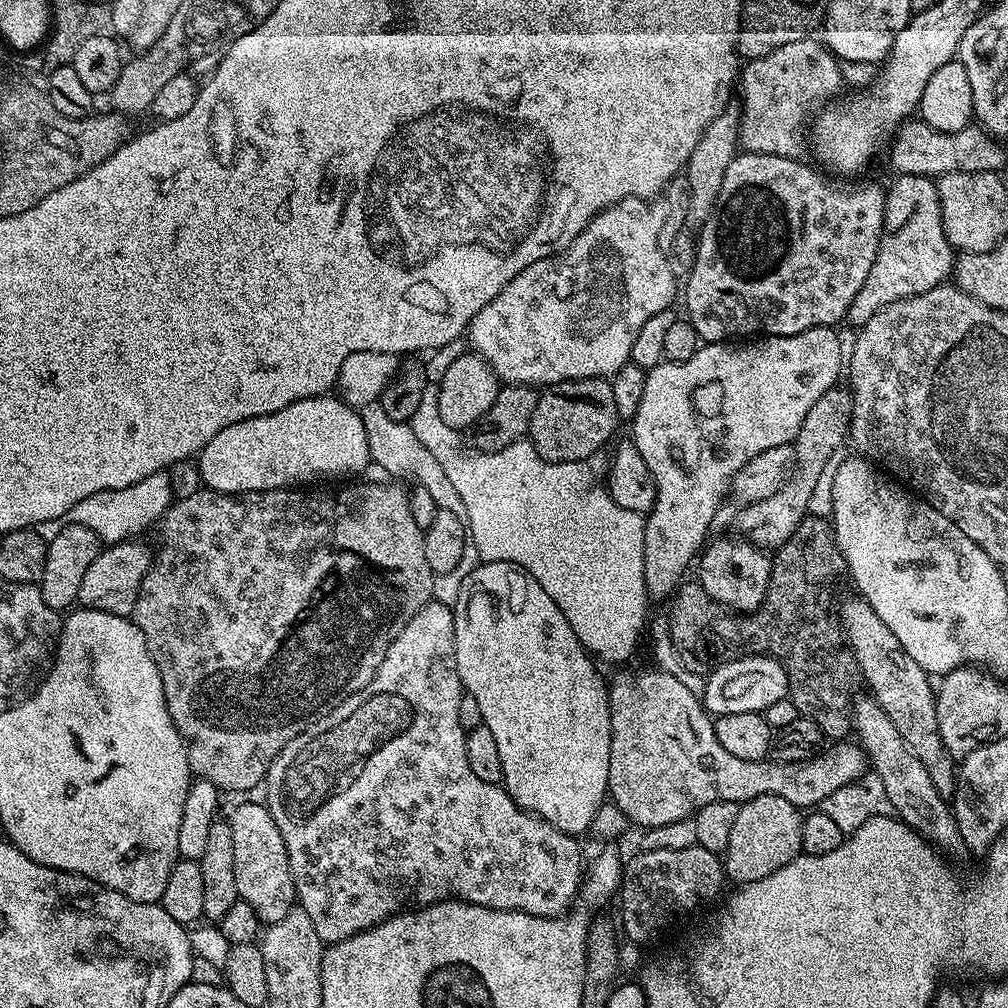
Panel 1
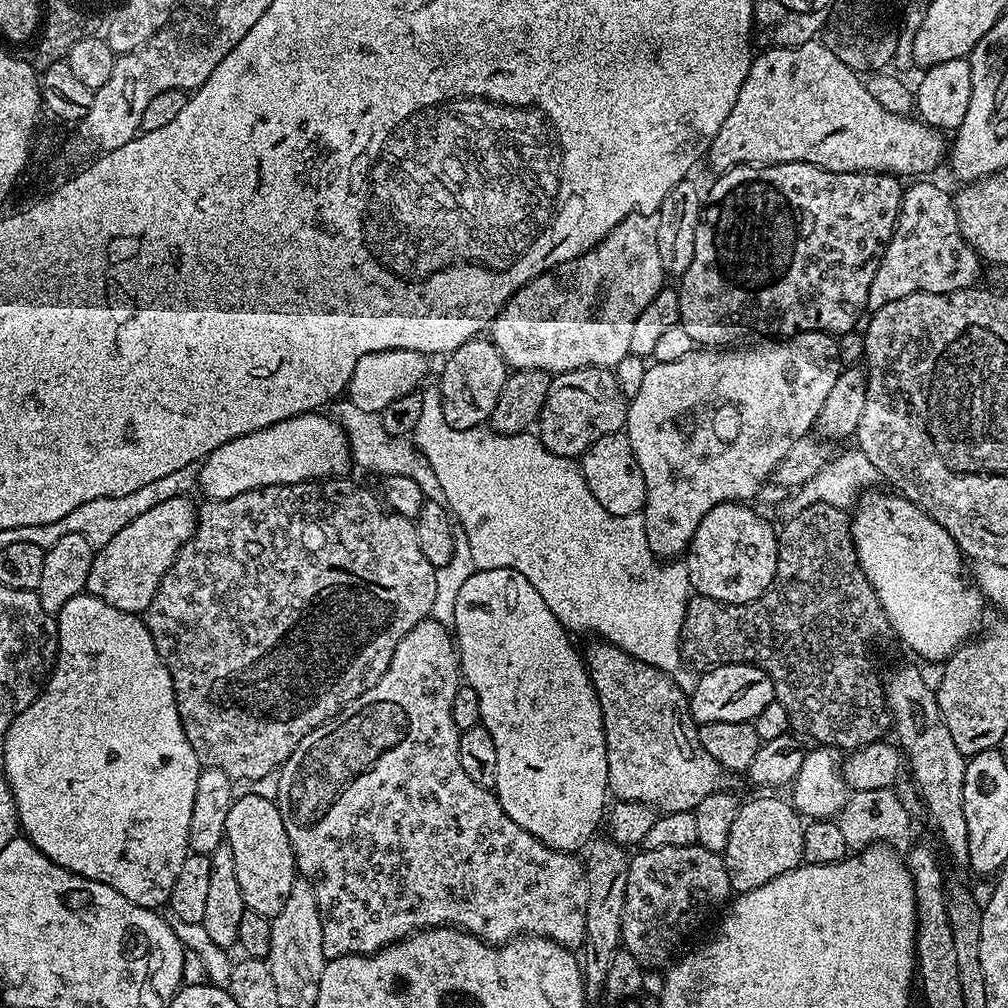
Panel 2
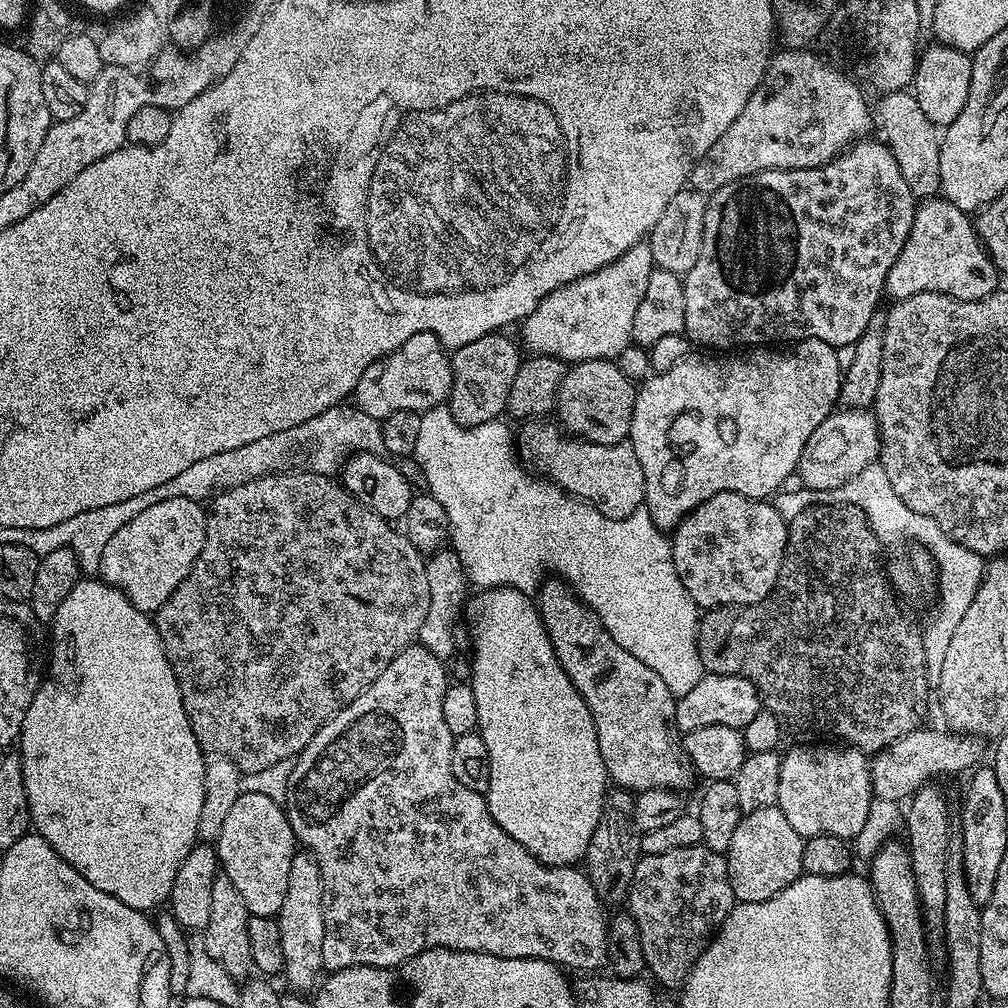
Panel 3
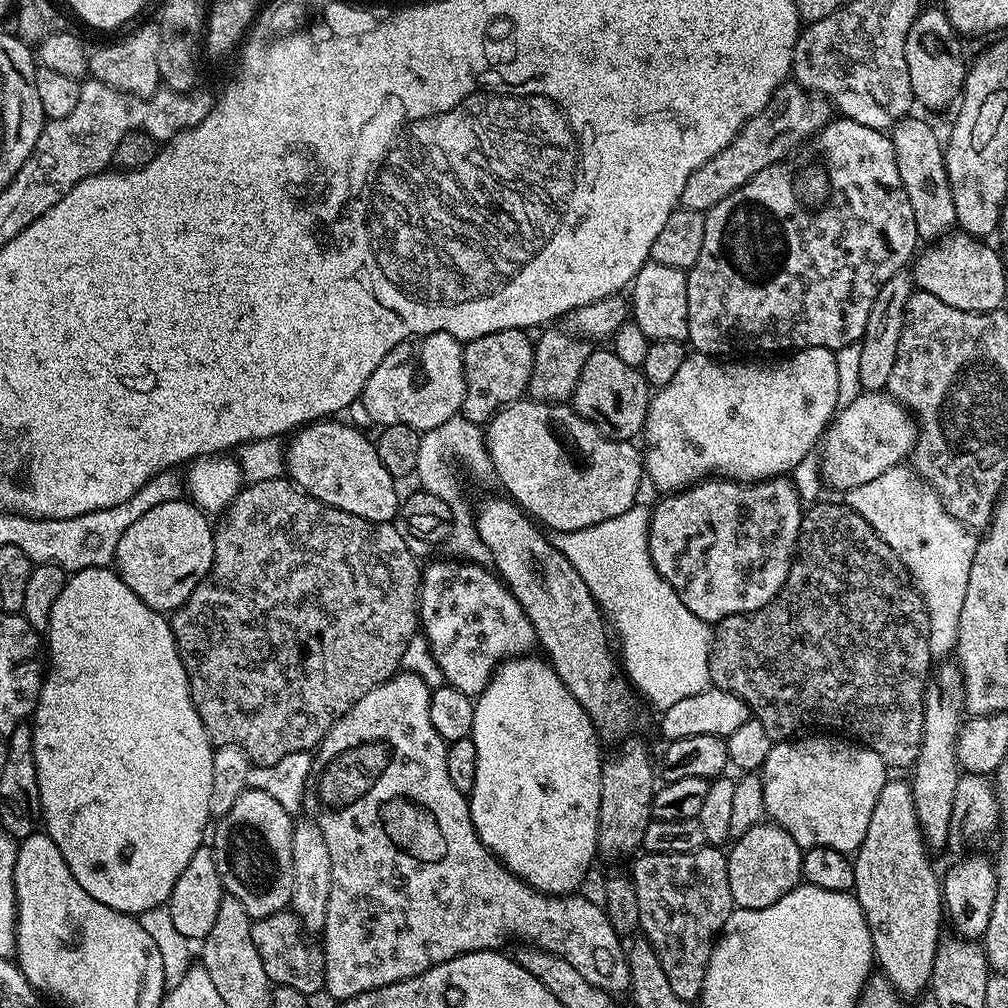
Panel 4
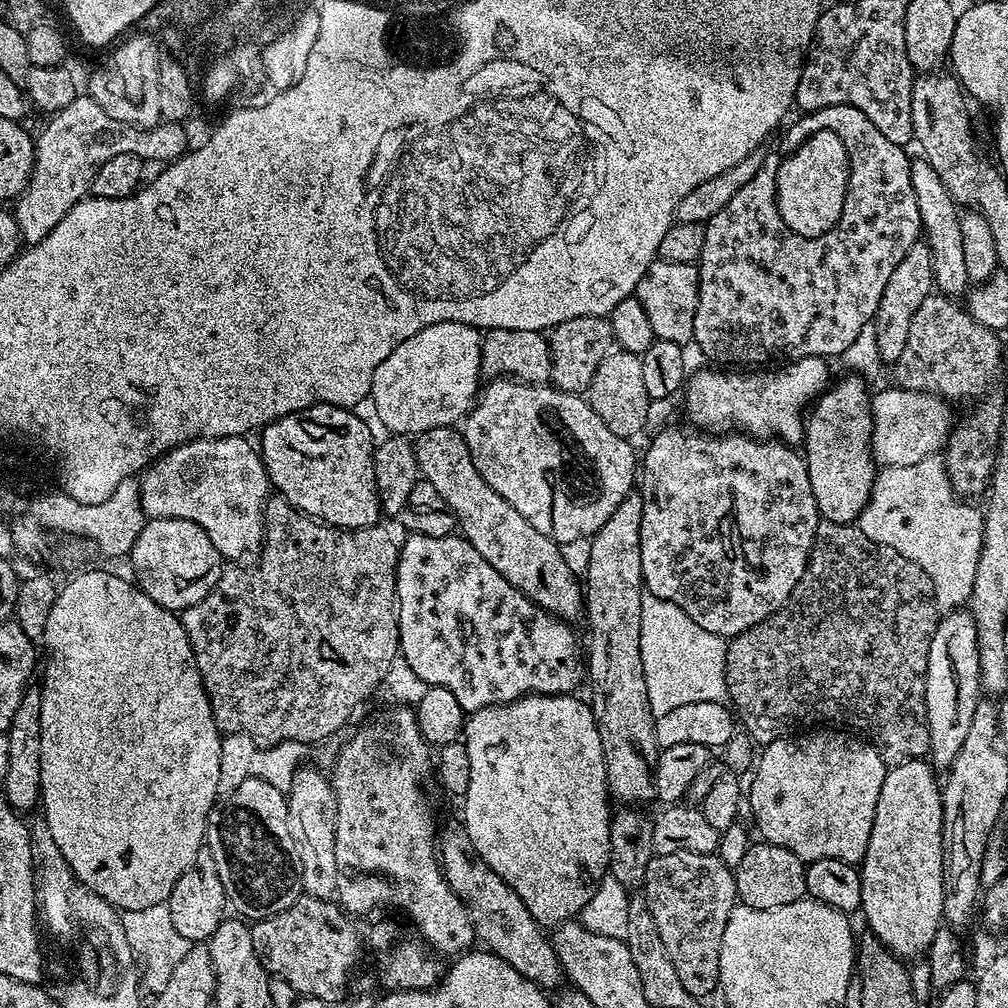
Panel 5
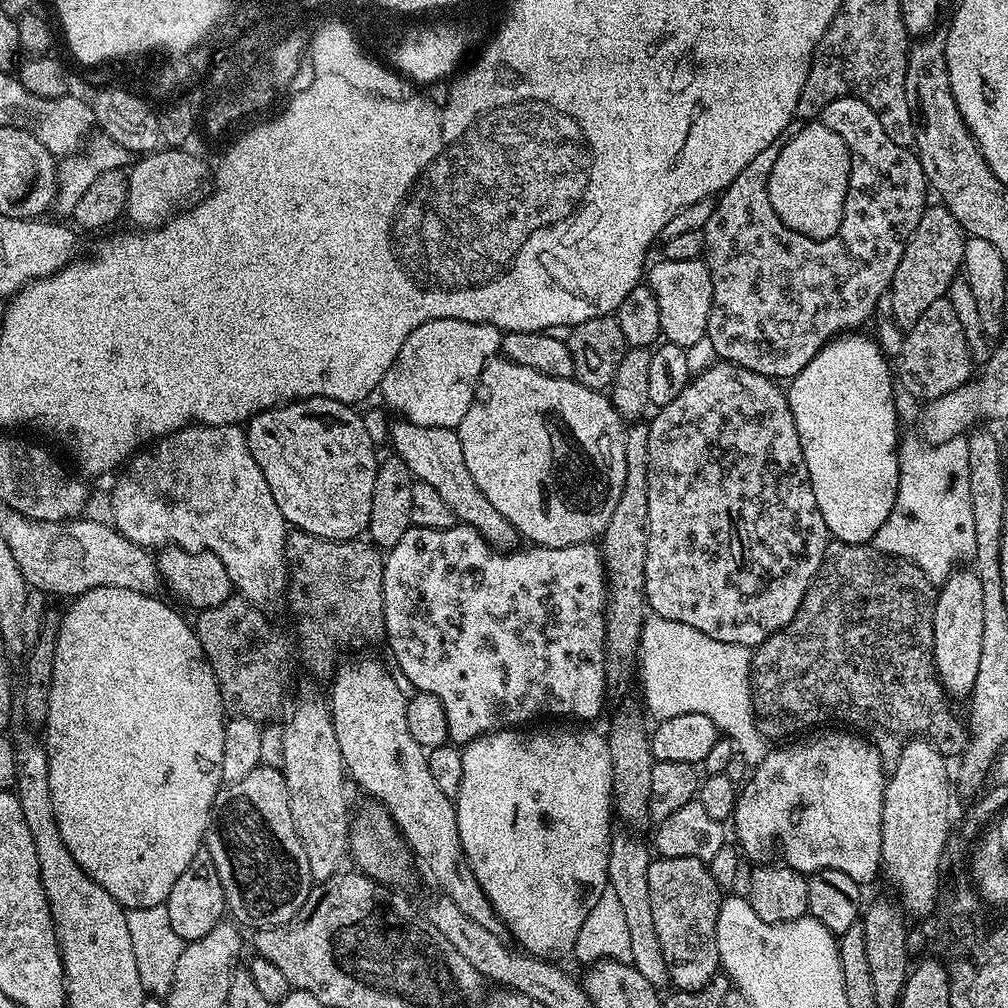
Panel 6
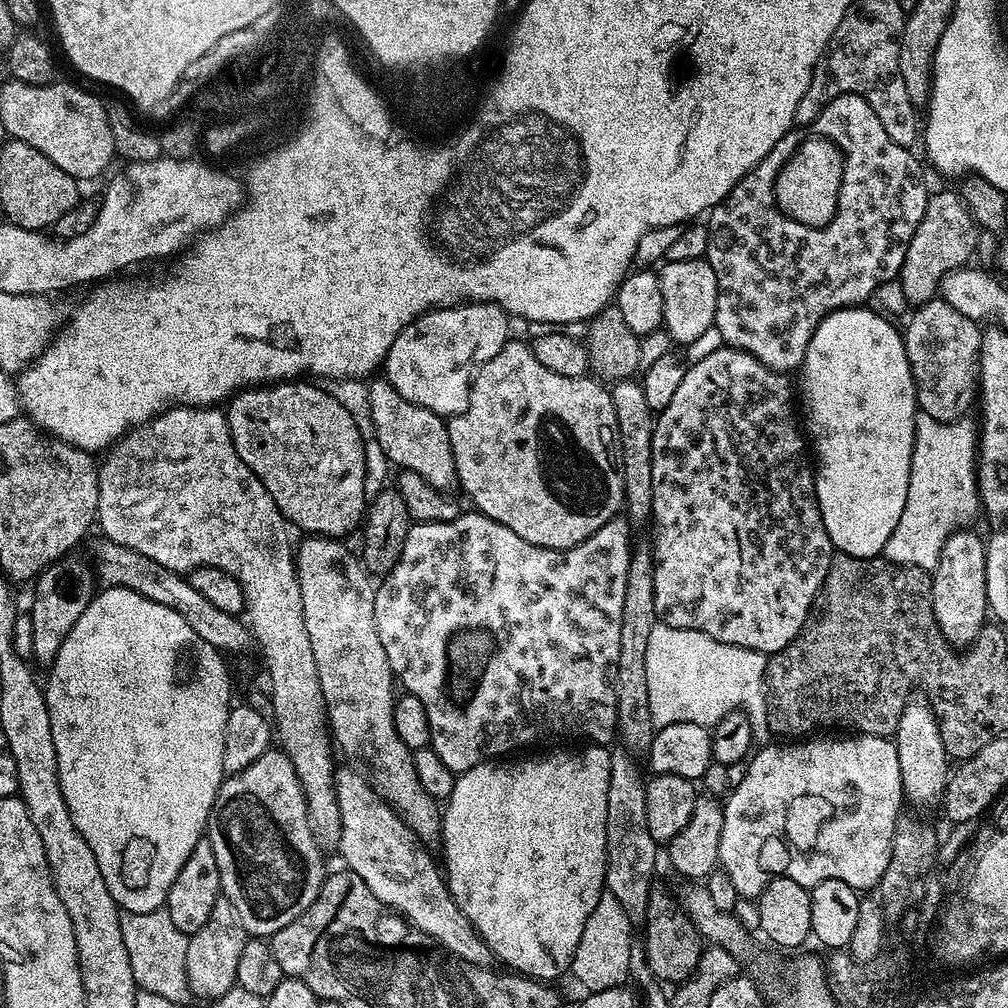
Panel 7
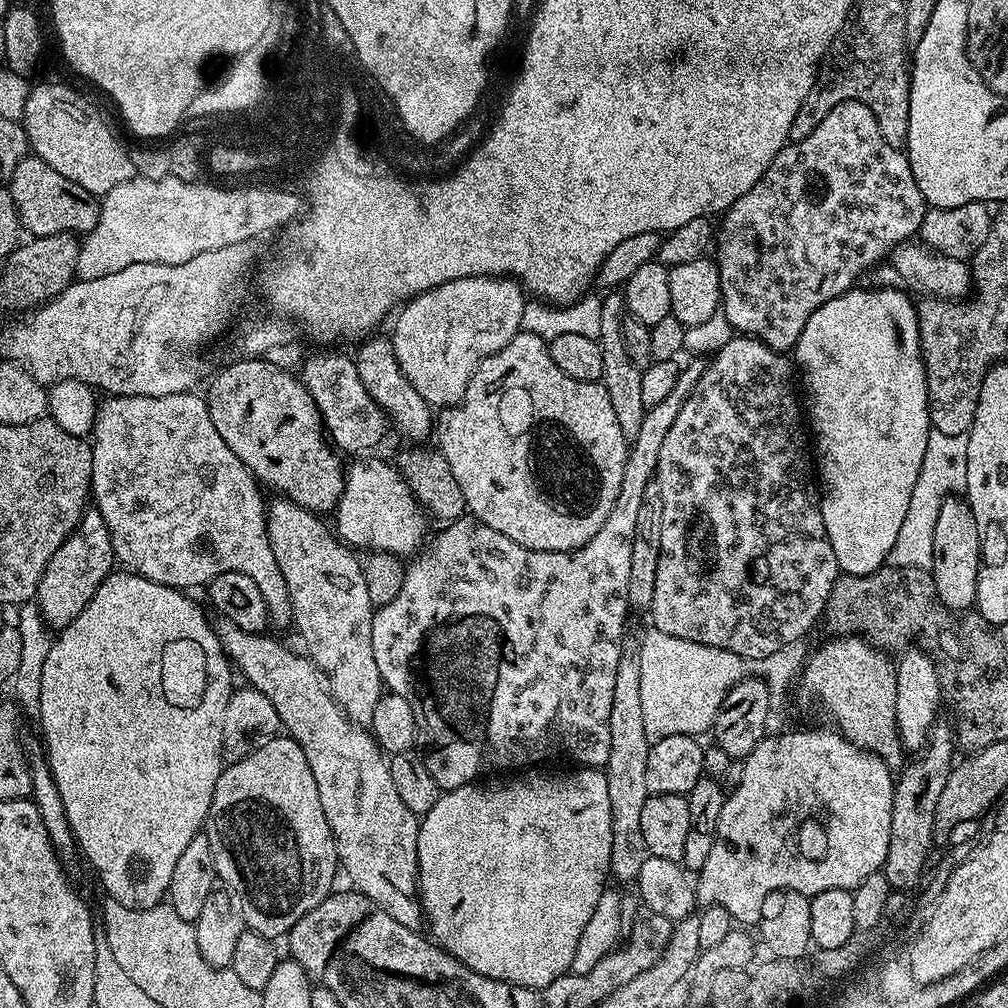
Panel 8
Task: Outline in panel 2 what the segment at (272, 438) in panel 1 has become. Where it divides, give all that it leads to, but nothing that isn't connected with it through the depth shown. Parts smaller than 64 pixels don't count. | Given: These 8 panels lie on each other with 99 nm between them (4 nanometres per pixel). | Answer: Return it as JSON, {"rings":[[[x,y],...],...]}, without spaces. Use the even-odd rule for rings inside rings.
{"rings":[[[323,411],[303,412],[301,416],[286,418],[282,422],[274,422],[274,426],[266,426],[257,432],[234,438],[218,450],[204,457],[198,468],[198,488],[209,500],[225,500],[234,498],[243,492],[255,488],[269,488],[275,484],[306,484],[323,482],[329,478],[340,478],[350,468],[350,453],[348,450],[348,435],[331,415],[323,416]]]}

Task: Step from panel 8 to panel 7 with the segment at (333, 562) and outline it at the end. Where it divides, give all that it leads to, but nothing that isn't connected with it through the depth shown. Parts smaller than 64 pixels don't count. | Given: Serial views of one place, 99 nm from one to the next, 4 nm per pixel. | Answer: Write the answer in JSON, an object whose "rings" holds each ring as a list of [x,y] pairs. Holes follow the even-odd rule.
{"rings":[[[304,538],[301,544],[299,541],[294,555],[302,590],[306,634],[310,634],[310,647],[314,649],[314,666],[318,666],[318,682],[331,739],[339,751],[341,748],[346,755],[365,764],[363,767],[370,773],[376,791],[396,809],[406,826],[414,830],[414,834],[425,846],[432,846],[432,843],[440,840],[442,808],[430,794],[426,794],[426,790],[422,790],[418,774],[414,774],[413,749],[408,748],[406,742],[398,738],[398,730],[394,730],[394,706],[398,692],[394,687],[392,667],[386,658],[386,650],[382,650],[382,641],[378,638],[378,626],[374,626],[376,588],[371,584],[373,581],[357,553],[355,556],[344,542],[336,538]]]}

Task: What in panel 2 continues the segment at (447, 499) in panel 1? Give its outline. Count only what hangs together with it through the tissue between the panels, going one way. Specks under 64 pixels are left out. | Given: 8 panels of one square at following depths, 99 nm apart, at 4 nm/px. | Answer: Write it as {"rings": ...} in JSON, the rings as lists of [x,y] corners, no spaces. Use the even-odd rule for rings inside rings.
{"rings":[[[347,398],[341,399],[336,406],[334,419],[340,425],[340,429],[348,435],[350,460],[355,467],[357,464],[360,468],[381,472],[381,477],[384,478],[390,476],[411,478],[413,482],[418,482],[425,498],[443,501],[444,495],[442,494],[442,485],[438,483],[438,474],[434,474],[430,462],[426,462],[426,458],[411,439],[392,436],[390,430],[386,430],[379,414],[370,410],[358,410],[358,406],[354,406]]]}

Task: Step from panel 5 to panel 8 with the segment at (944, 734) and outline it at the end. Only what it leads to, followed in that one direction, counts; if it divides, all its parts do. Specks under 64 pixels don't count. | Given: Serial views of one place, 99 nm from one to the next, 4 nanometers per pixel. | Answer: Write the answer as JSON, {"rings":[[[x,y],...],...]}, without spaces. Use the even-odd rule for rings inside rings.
{"rings":[[[959,495],[948,496],[946,502],[942,502],[942,510],[938,510],[938,523],[934,525],[934,558],[930,571],[936,587],[936,599],[945,609],[971,609],[975,605],[980,577],[980,535],[972,507],[968,505],[967,499]]]}

